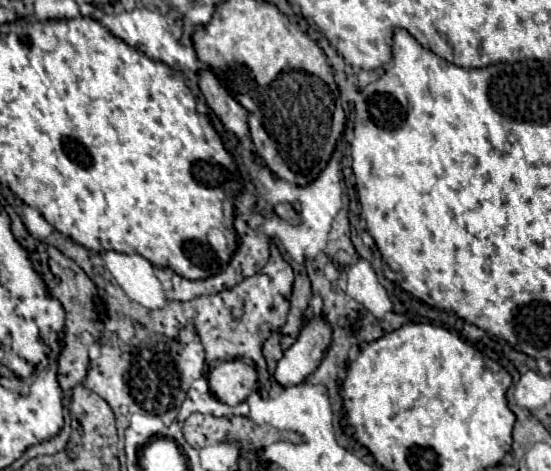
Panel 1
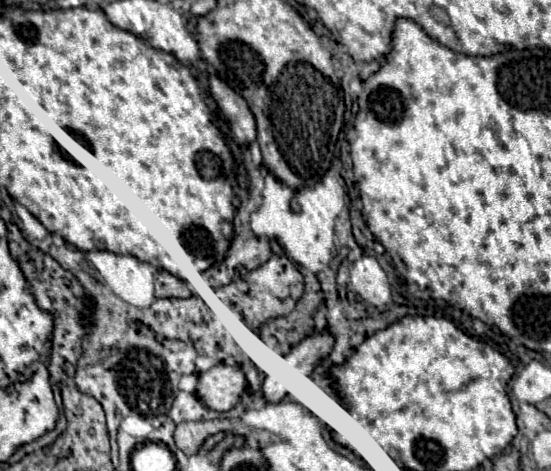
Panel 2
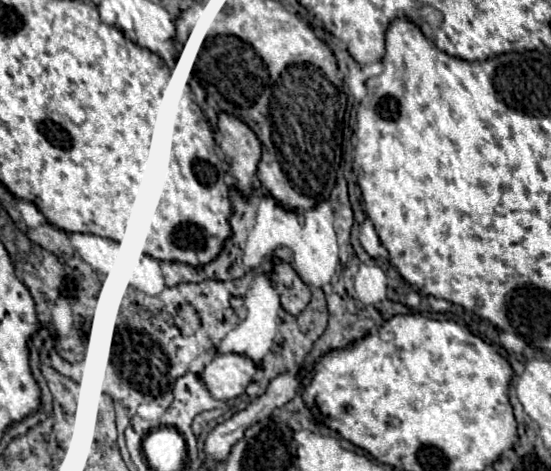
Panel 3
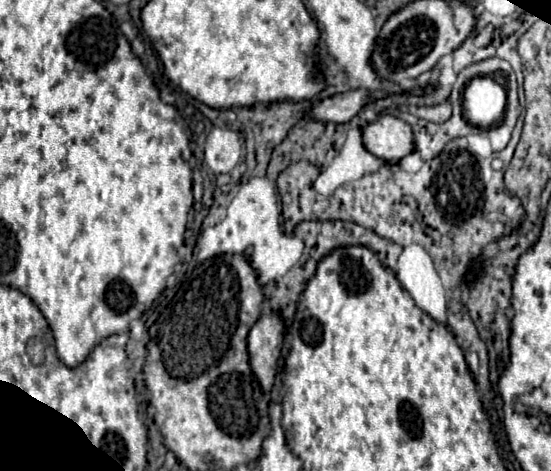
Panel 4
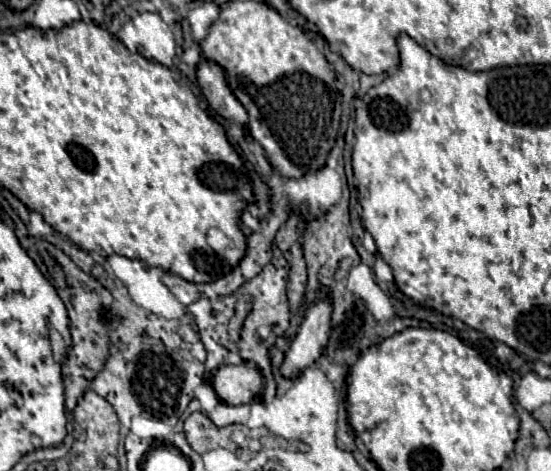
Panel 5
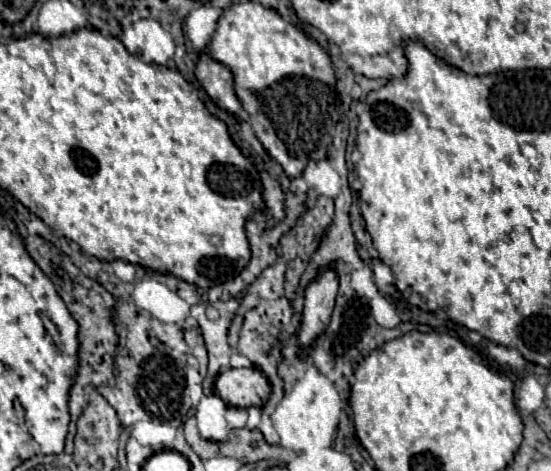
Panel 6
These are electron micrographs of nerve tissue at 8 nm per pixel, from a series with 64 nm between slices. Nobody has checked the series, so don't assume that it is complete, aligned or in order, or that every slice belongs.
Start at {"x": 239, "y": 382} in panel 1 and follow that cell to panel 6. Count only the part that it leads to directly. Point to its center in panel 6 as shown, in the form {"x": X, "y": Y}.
{"x": 239, "y": 388}

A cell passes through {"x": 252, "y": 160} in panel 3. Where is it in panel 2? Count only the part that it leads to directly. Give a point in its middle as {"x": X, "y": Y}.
{"x": 235, "y": 109}

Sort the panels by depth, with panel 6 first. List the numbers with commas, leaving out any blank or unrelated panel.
6, 5, 1, 2, 4, 3

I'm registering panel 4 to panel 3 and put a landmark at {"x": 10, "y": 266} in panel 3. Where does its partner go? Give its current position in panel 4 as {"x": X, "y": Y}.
{"x": 515, "y": 331}

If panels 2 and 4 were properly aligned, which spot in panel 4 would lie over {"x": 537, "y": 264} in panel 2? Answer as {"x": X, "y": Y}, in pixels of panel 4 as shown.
{"x": 64, "y": 82}

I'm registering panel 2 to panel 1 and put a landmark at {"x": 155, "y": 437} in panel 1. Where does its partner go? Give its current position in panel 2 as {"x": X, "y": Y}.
{"x": 148, "y": 444}

